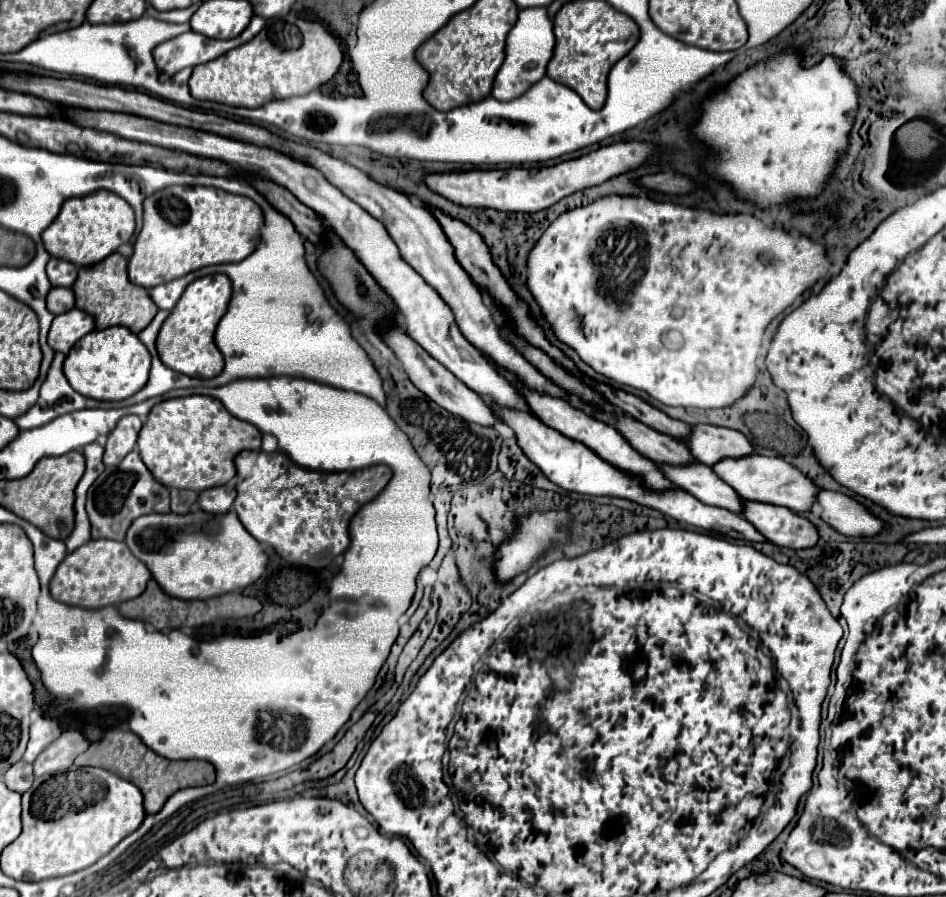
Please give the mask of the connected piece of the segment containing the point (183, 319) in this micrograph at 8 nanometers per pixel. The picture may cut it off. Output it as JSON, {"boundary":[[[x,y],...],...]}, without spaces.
{"boundary":[[[207,275],[197,281],[193,281],[185,293],[181,295],[179,303],[173,307],[171,315],[165,319],[159,339],[157,339],[157,351],[165,365],[171,369],[197,377],[197,379],[213,379],[223,371],[223,353],[215,345],[215,329],[221,317],[227,311],[231,299],[231,281],[227,275]]]}

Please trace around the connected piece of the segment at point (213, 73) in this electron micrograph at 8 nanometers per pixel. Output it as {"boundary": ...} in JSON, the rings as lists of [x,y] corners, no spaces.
{"boundary":[[[295,13],[283,15],[283,17],[273,17],[265,23],[261,33],[253,37],[249,43],[231,49],[229,53],[221,55],[219,59],[213,59],[211,63],[199,65],[193,69],[193,75],[189,79],[189,87],[195,99],[205,99],[205,101],[217,101],[233,107],[261,107],[273,99],[285,99],[285,97],[295,97],[295,95],[307,95],[313,89],[325,85],[335,77],[343,61],[343,51],[337,39],[321,25],[315,21],[305,21],[297,17]]]}

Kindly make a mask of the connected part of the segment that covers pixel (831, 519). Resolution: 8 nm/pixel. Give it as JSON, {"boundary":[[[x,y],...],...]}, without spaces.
{"boundary":[[[821,491],[817,503],[823,507],[823,521],[849,537],[875,537],[885,529],[885,523],[875,517],[865,505],[843,493]]]}

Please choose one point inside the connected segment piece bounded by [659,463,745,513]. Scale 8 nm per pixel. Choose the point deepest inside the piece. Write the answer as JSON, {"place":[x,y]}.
{"place":[701,481]}

